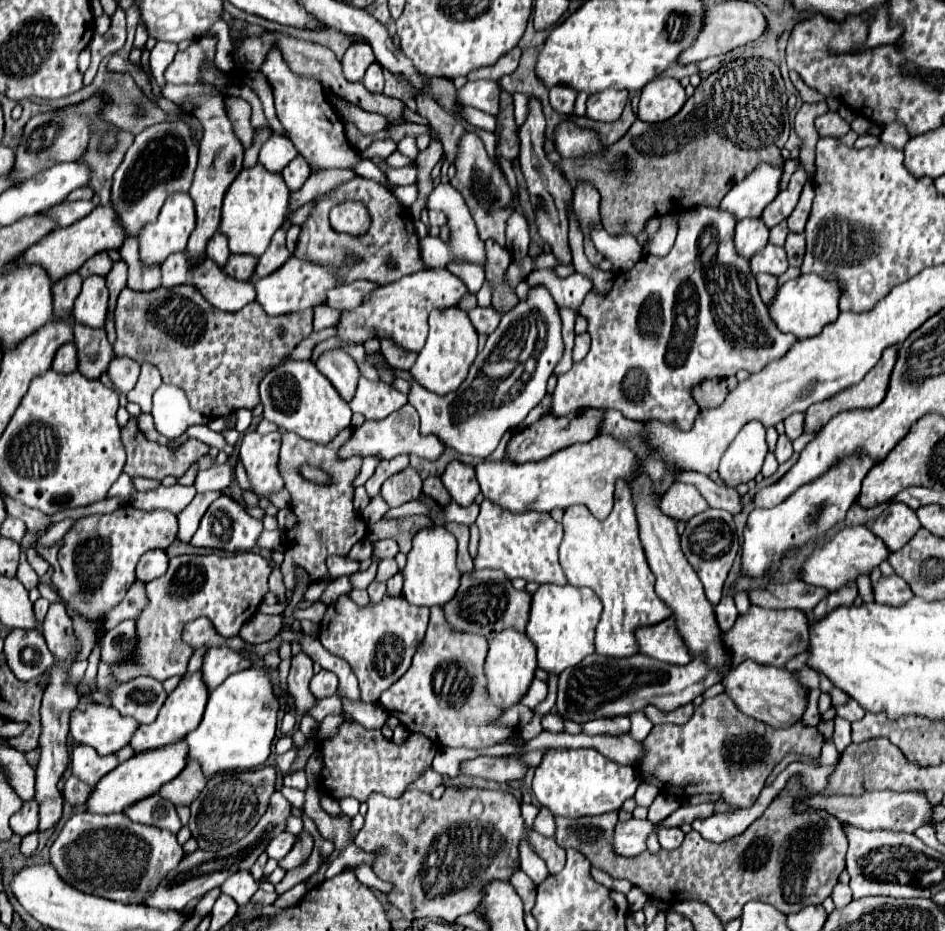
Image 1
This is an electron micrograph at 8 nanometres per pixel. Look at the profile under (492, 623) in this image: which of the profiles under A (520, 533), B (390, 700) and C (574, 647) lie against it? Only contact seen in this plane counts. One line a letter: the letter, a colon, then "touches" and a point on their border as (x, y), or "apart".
A: touches (496, 569)
B: touches (460, 630)
C: touches (528, 614)

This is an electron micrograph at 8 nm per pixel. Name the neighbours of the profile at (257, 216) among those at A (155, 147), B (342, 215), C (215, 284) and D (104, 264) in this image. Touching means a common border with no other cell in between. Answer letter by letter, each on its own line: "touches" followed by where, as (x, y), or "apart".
A: apart
B: apart
C: apart
D: apart

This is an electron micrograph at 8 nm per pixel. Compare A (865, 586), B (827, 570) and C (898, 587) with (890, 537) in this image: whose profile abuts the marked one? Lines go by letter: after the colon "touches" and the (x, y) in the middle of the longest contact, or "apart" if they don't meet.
A: apart
B: touches (879, 538)
C: apart

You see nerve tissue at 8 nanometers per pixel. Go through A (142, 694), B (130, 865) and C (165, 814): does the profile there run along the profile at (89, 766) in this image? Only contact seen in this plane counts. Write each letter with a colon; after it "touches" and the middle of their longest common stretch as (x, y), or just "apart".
A: apart
B: apart
C: apart

